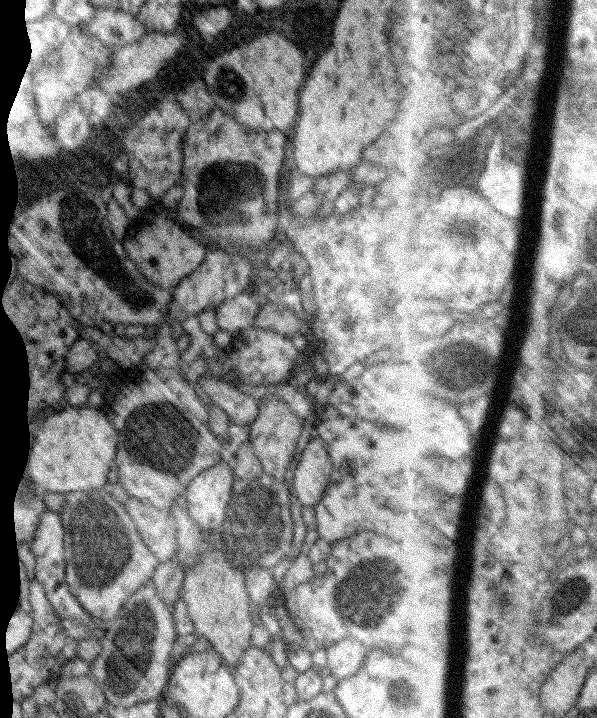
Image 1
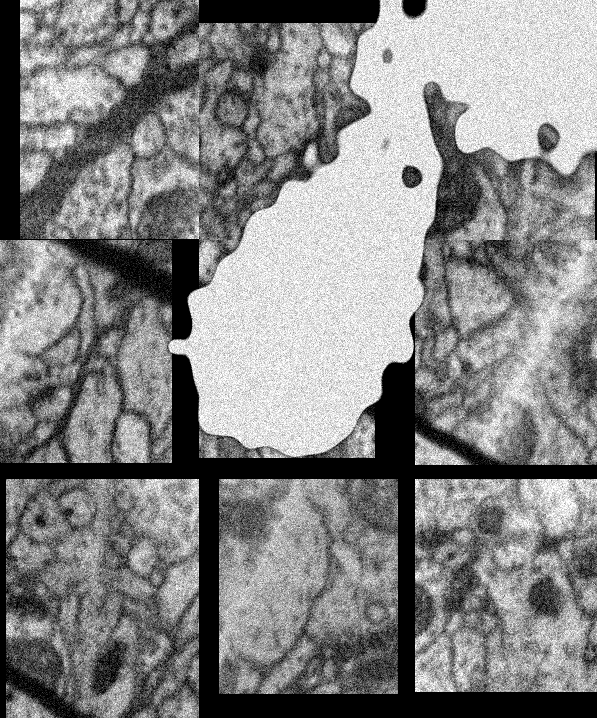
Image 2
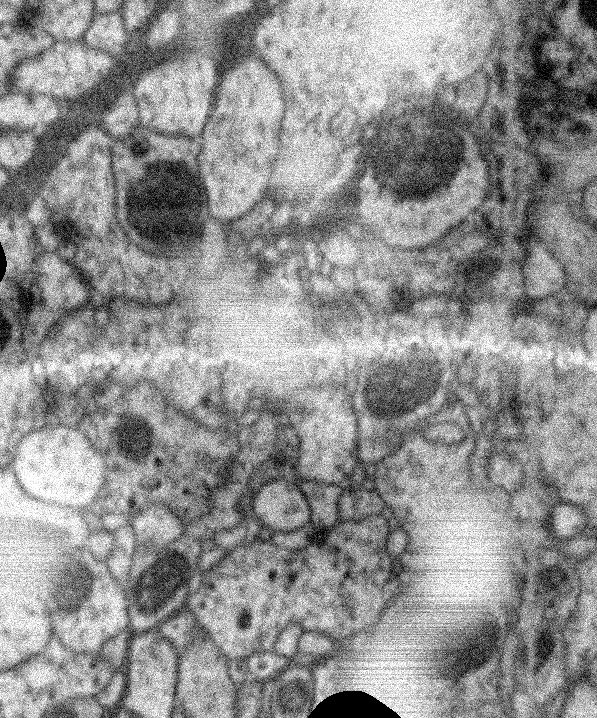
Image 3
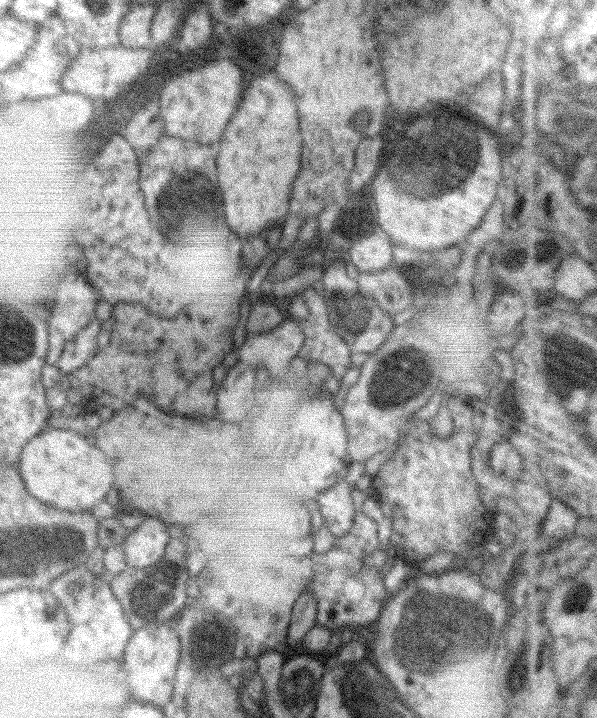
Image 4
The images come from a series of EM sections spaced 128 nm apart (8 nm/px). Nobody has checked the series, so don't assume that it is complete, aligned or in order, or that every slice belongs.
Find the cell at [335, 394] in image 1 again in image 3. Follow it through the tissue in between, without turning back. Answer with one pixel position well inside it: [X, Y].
[324, 419]

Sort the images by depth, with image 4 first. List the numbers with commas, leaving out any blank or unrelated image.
4, 3, 2, 1

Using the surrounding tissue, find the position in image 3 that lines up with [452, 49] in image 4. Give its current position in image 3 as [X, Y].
[434, 56]

